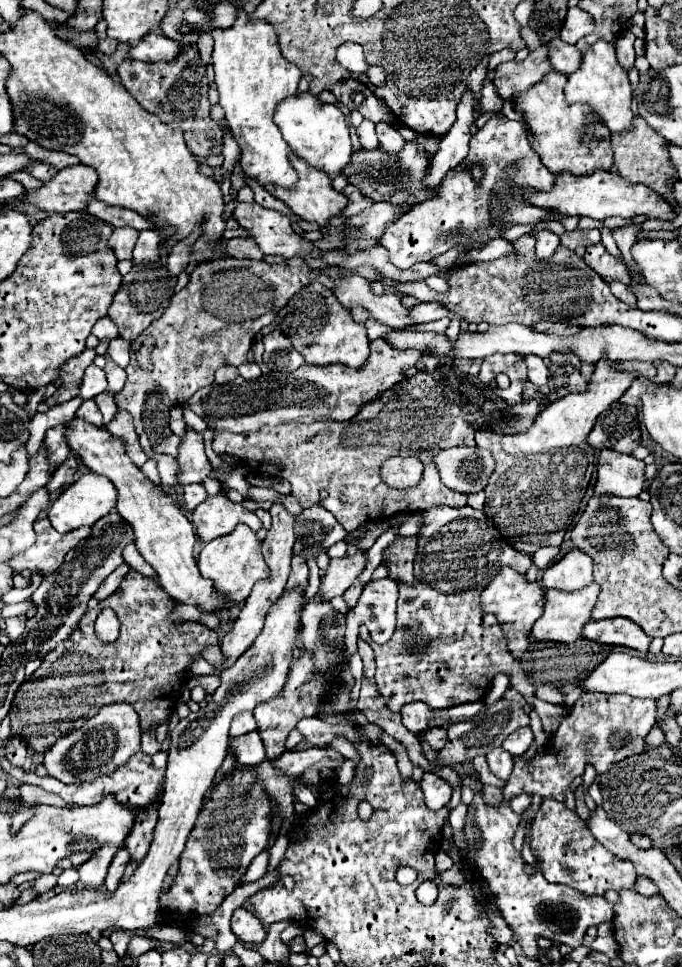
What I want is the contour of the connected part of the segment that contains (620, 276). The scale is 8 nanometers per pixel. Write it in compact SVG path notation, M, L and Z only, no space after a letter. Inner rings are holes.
M598 243L598 245L588 245L586 247L586 253L584 253L584 261L606 281L620 281L624 285L630 285L632 283L632 277L626 269L626 265L622 261L616 261L612 255L606 253L604 245Z

